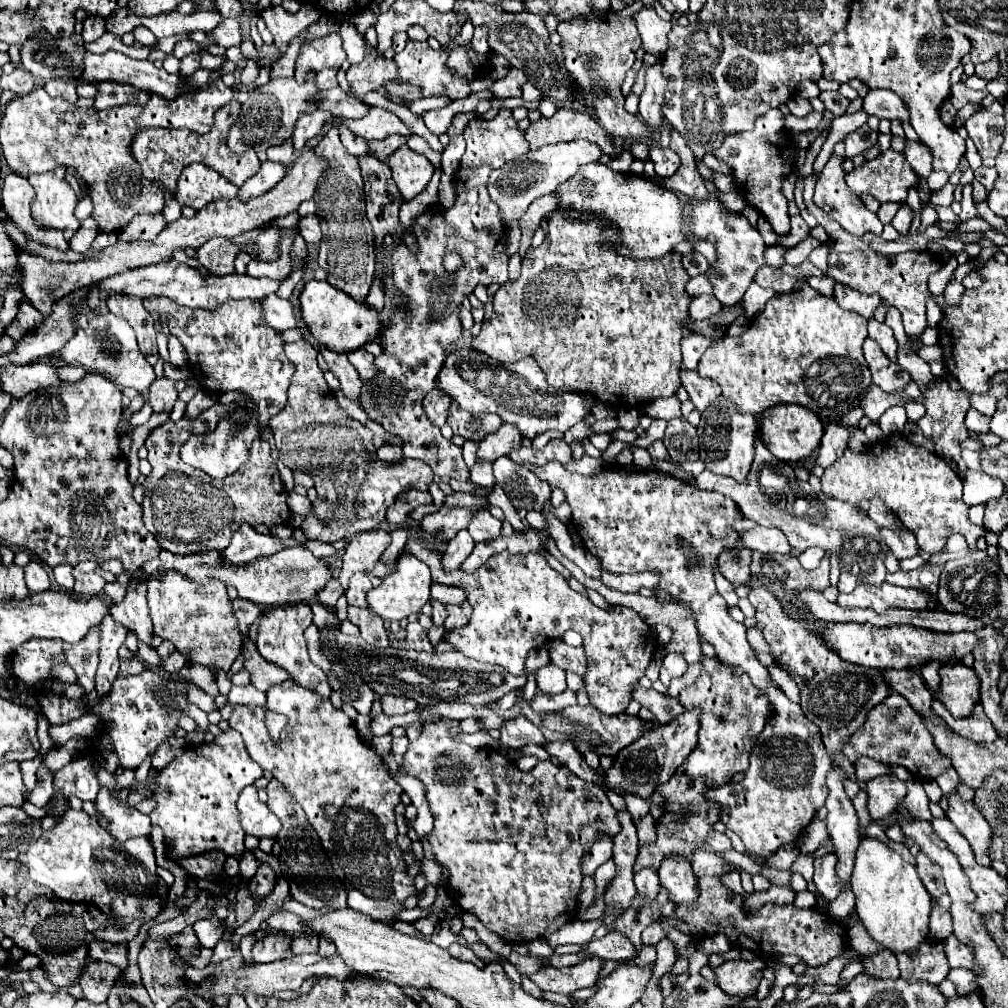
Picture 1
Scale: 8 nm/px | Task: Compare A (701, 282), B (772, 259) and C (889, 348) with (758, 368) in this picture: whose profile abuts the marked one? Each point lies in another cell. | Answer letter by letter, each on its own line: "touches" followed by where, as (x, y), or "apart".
A: apart
B: apart
C: touches (867, 329)

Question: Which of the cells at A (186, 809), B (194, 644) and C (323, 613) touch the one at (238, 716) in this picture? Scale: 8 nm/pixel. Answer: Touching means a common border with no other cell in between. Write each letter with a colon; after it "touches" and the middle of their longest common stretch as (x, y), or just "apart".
A: touches (246, 748)
B: apart
C: apart

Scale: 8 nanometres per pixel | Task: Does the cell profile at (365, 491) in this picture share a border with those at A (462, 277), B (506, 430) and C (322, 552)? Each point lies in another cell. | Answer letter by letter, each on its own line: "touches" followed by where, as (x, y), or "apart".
A: touches (423, 462)
B: apart
C: touches (320, 539)

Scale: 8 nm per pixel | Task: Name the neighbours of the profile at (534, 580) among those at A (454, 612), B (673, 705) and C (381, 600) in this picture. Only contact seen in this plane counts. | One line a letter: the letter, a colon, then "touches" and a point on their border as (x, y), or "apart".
A: touches (459, 628)
B: touches (632, 691)
C: touches (419, 560)

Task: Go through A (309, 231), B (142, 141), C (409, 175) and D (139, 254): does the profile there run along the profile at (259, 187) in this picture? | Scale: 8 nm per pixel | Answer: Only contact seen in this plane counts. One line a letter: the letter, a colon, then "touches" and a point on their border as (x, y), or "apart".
A: apart
B: touches (251, 176)
C: apart
D: touches (264, 192)

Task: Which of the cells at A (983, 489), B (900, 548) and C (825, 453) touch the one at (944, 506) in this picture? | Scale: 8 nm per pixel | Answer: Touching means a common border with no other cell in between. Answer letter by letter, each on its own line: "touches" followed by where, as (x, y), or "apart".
A: touches (962, 493)
B: touches (912, 531)
C: touches (837, 459)

